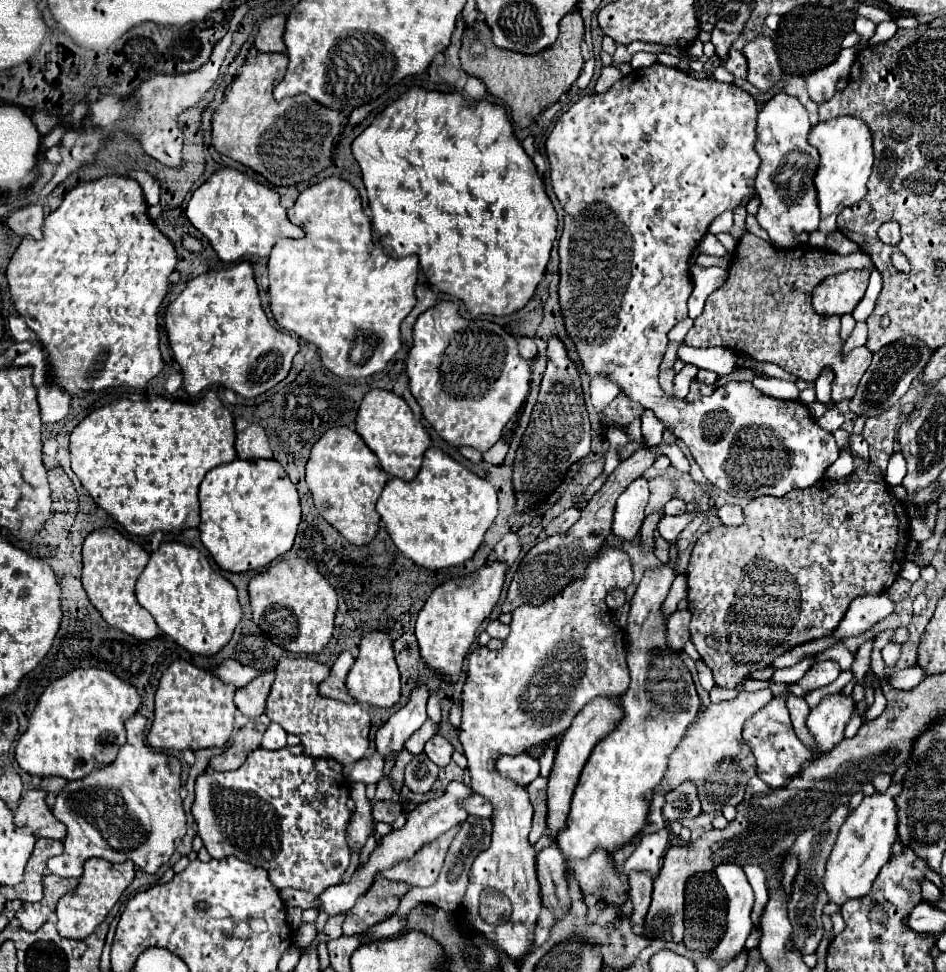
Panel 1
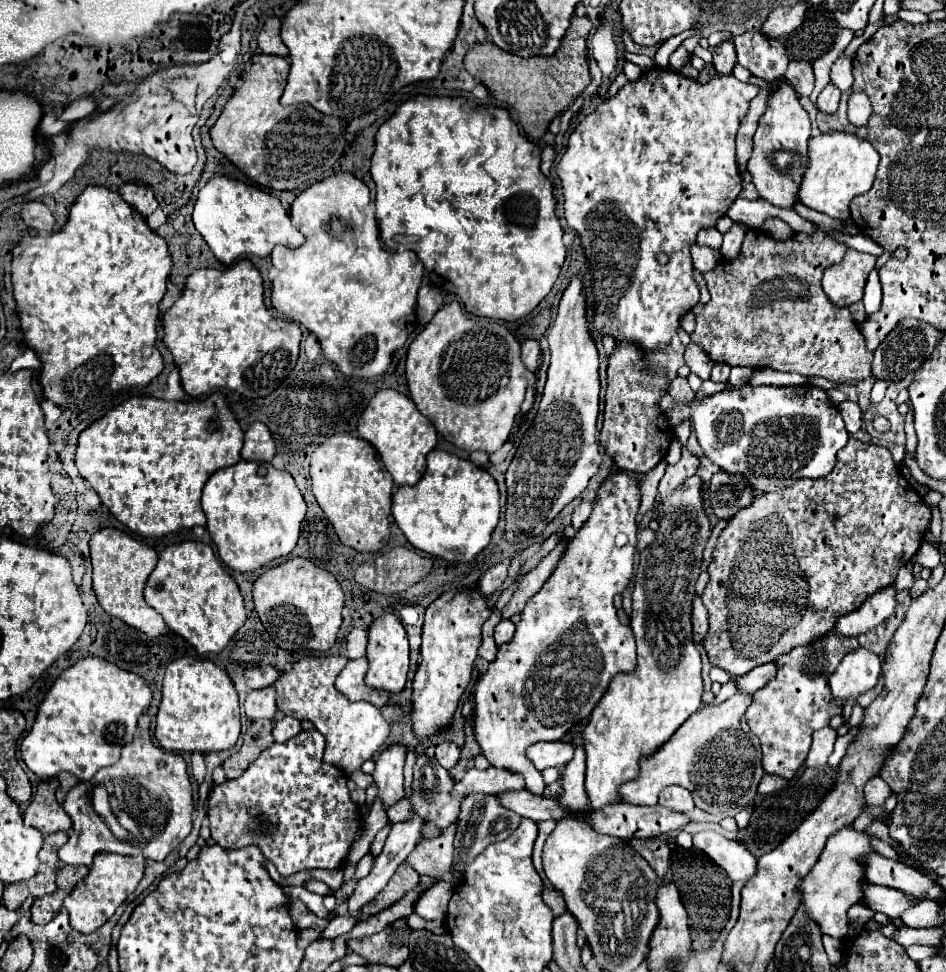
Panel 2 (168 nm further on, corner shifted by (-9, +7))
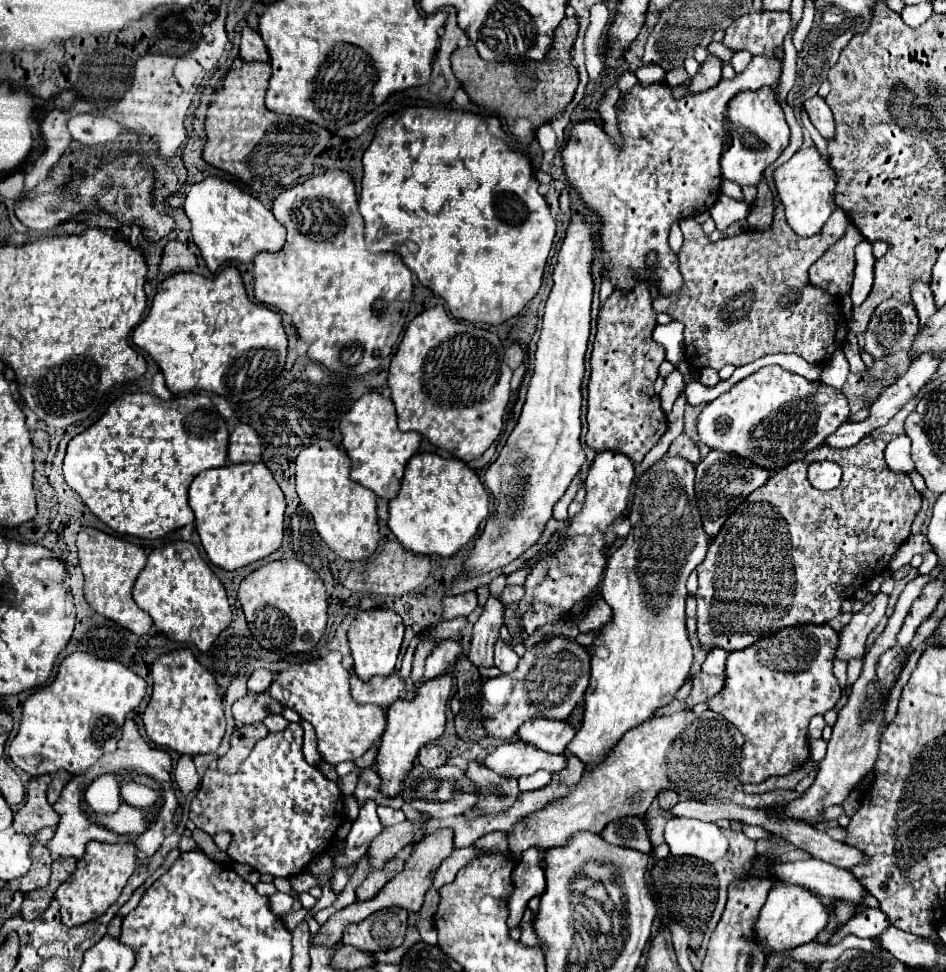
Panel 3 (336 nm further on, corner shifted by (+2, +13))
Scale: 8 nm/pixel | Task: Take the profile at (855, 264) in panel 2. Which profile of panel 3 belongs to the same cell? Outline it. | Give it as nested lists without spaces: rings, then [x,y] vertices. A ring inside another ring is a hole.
[[[850,225],[846,235],[810,267],[812,285],[822,287],[832,297],[846,295],[854,277],[854,247],[862,239],[862,233]]]

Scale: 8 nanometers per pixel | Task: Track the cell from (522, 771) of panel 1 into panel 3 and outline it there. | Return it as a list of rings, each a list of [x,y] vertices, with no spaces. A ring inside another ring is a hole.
[[[528,719],[518,729],[518,739],[524,745],[532,745],[546,753],[564,753],[566,745],[574,737],[576,729],[566,721],[550,721],[550,719]]]

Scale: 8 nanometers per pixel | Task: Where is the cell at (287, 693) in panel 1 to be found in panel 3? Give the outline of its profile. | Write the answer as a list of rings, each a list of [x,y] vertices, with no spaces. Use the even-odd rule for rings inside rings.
[[[330,651],[326,657],[290,665],[288,669],[280,671],[268,689],[276,701],[294,709],[302,719],[312,723],[318,753],[322,761],[330,765],[362,757],[372,743],[378,743],[386,727],[384,709],[378,705],[358,705],[350,695],[348,679],[350,673],[342,665],[342,655],[338,651]]]

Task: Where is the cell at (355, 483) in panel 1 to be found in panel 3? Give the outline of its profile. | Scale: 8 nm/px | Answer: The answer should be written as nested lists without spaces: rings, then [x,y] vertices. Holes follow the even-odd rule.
[[[316,441],[300,451],[296,457],[296,491],[302,505],[310,511],[316,531],[324,543],[340,557],[362,561],[378,547],[378,517],[376,493],[350,479],[350,457],[332,441]]]

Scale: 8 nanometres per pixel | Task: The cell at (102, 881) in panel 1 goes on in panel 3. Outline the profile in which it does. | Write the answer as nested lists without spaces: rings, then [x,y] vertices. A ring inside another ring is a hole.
[[[92,841],[86,845],[84,857],[78,861],[76,871],[70,879],[66,879],[54,893],[60,903],[62,923],[66,927],[84,925],[96,917],[100,917],[122,893],[130,875],[136,867],[136,847],[132,843],[126,845],[108,845]]]

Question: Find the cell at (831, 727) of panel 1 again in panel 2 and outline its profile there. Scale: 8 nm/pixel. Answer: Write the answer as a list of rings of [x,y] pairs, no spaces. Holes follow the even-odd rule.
[[[865,647],[849,651],[831,675],[831,691],[837,699],[855,699],[873,689],[881,675],[881,659]]]

